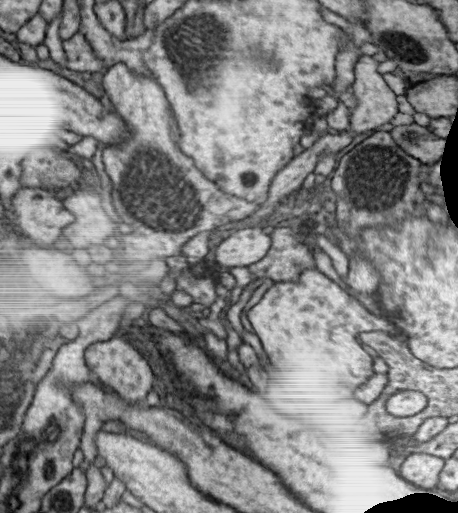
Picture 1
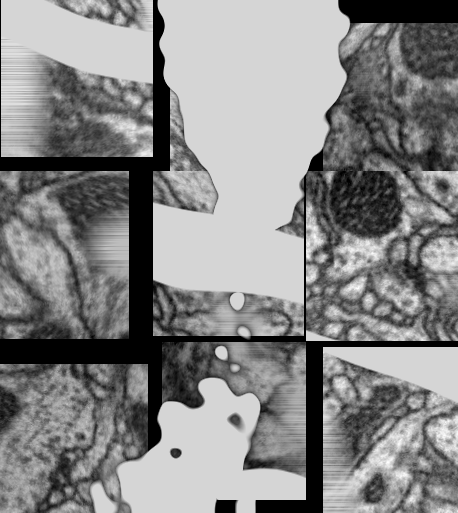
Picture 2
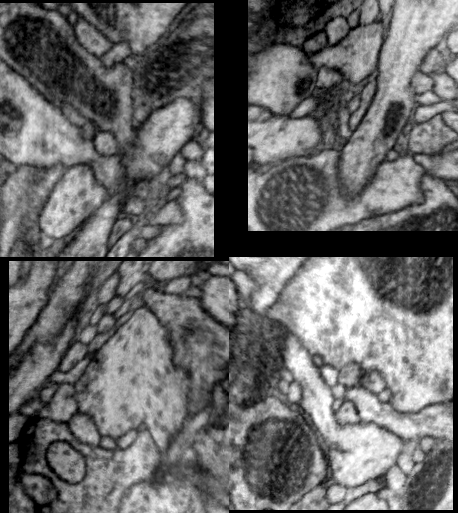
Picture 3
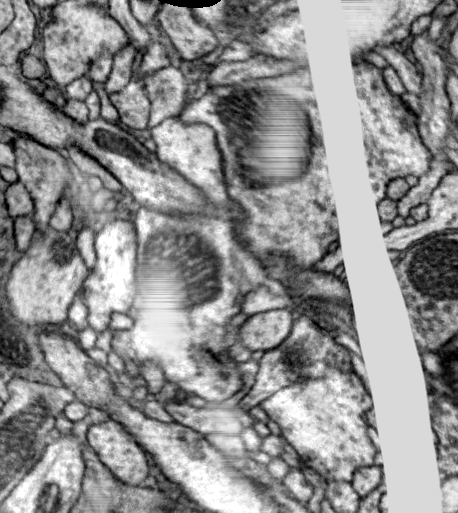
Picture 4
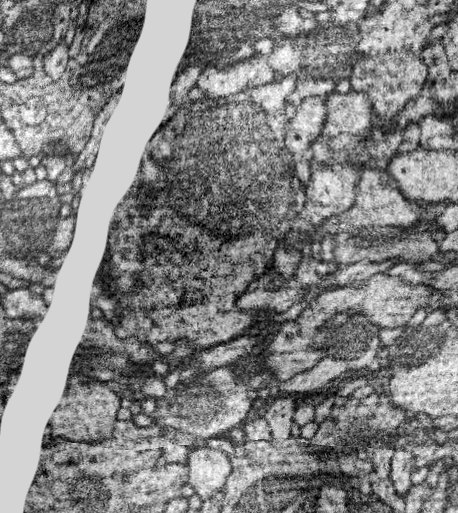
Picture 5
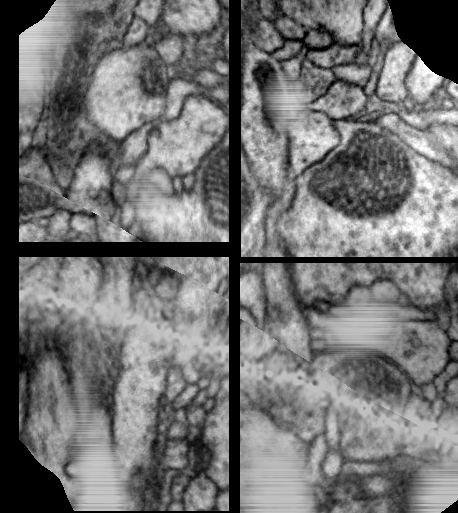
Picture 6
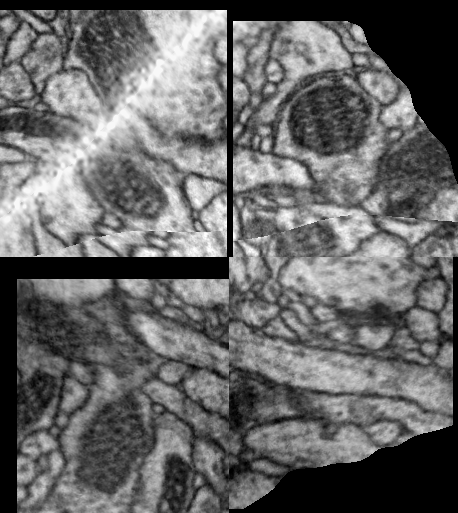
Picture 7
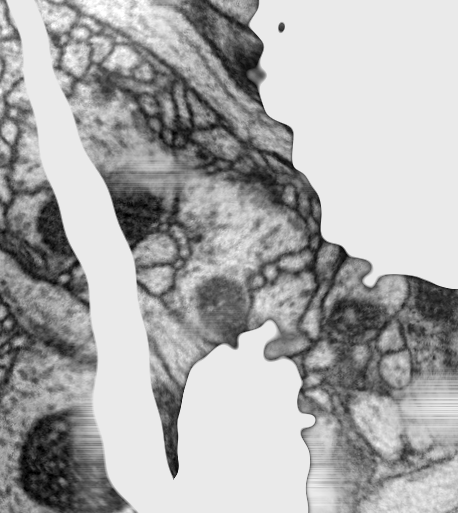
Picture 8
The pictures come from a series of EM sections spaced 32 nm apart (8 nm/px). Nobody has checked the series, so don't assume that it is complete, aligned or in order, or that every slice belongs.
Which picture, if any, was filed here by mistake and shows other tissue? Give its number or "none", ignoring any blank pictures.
5

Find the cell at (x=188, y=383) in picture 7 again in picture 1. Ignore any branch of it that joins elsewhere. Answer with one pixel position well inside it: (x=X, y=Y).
(x=117, y=363)

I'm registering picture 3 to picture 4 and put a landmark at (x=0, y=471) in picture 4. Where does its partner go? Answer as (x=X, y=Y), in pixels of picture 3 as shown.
(x=28, y=52)

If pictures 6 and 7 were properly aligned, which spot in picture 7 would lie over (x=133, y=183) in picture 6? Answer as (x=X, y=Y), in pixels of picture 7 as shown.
(x=167, y=295)

